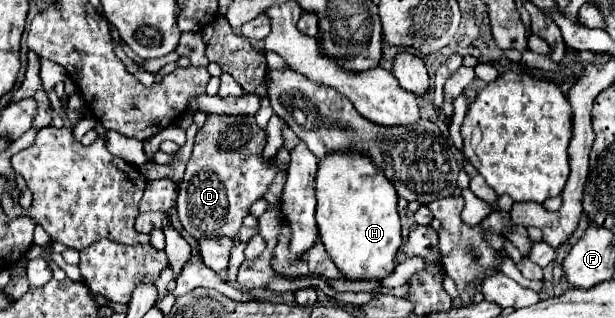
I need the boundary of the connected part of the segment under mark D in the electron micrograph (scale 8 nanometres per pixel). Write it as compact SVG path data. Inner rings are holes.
M207 116L207 122L195 136L193 156L187 162L177 196L179 222L193 238L237 236L249 206L263 198L277 172L289 166L289 152L283 148L273 164L263 162L263 146L265 132L255 124L253 116Z

